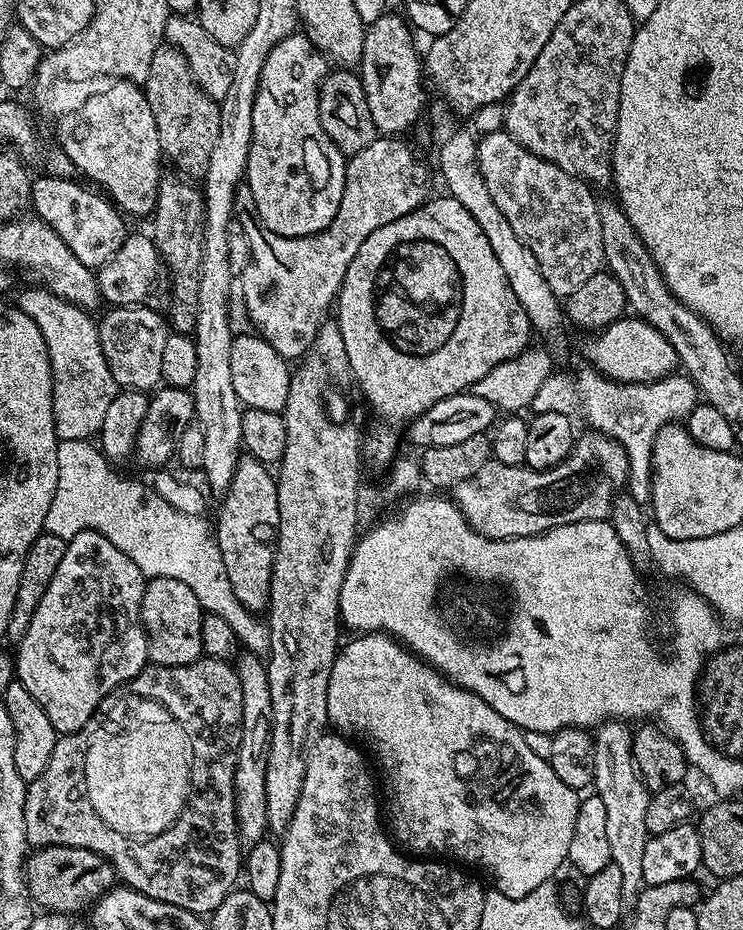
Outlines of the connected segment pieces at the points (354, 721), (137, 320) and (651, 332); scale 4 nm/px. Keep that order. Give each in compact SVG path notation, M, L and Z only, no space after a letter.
M382 632L360 634L352 639L356 640L350 641L348 645L345 643L337 651L336 661L330 670L328 719L331 727L337 733L348 738L355 737L365 749L372 748L377 762L384 767L384 776L388 779L386 824L390 829L391 839L405 853L415 854L420 858L444 858L444 855L449 852L454 859L461 860L461 862L456 861L461 865L481 864L492 875L492 880L496 883L493 884L495 891L506 894L506 898L514 898L515 900L526 898L526 894L530 894L530 890L538 890L538 886L549 883L553 879L552 875L560 867L565 867L568 859L570 837L574 835L574 822L578 818L581 802L577 789L566 786L566 782L562 782L562 778L558 778L558 774L554 774L554 770L548 765L547 760L538 758L538 754L533 754L526 747L524 732L517 724L502 718L502 714L498 714L498 710L494 710L489 704L482 702L482 698L478 698L478 694L465 688L459 688L448 677L431 668L420 657L412 655L399 640Z
M133 306L131 308L107 309L109 312L104 317L99 317L100 341L102 342L102 354L106 354L106 362L110 366L110 374L114 374L114 382L124 390L134 392L151 393L159 389L162 384L162 353L166 338L170 335L170 329L165 317L155 312L152 306Z
M628 319L615 320L609 328L602 329L593 339L596 341L588 352L589 358L592 359L589 360L591 367L609 380L616 380L620 384L652 384L655 380L673 375L678 361L674 347L667 338L646 320Z

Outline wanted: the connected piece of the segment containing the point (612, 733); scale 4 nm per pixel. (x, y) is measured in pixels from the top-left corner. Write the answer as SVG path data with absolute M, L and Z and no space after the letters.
M605 720L595 729L594 739L594 781L595 795L602 798L602 806L606 806L606 835L610 842L610 858L612 864L622 870L622 898L625 905L635 905L640 889L645 887L642 878L642 853L646 851L649 833L646 830L646 810L650 803L650 793L636 772L636 763L632 760L633 729L619 720Z

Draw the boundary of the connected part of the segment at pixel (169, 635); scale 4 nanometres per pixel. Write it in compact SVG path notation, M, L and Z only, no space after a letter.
M154 577L144 586L142 594L142 622L148 635L148 658L162 666L186 666L204 656L202 622L205 611L194 591L175 578Z

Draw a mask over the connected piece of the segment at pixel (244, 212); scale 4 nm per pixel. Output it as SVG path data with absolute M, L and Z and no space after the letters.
M381 135L370 142L366 150L358 150L358 154L350 157L344 169L344 193L338 214L334 214L334 222L330 222L326 230L313 236L274 234L274 230L267 228L257 216L254 194L250 194L246 186L236 189L232 214L242 230L246 230L246 238L250 238L250 262L246 262L246 270L238 277L238 296L244 299L244 308L256 327L253 329L266 342L270 342L270 346L274 346L284 360L299 361L311 348L318 330L324 325L334 301L340 295L340 287L346 278L346 270L350 270L350 262L354 262L354 254L362 250L362 242L366 242L374 230L410 214L429 199L428 168L400 140L403 139Z

